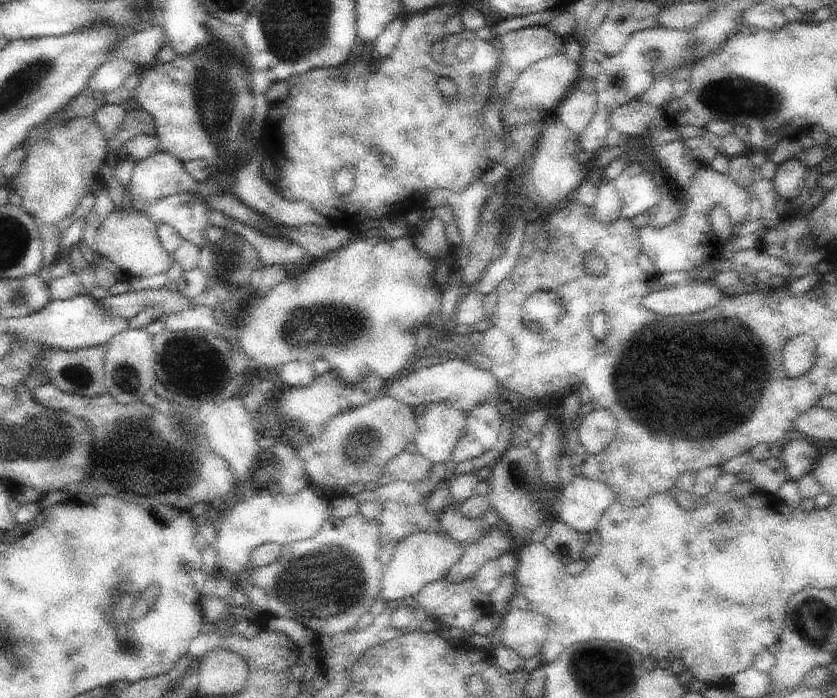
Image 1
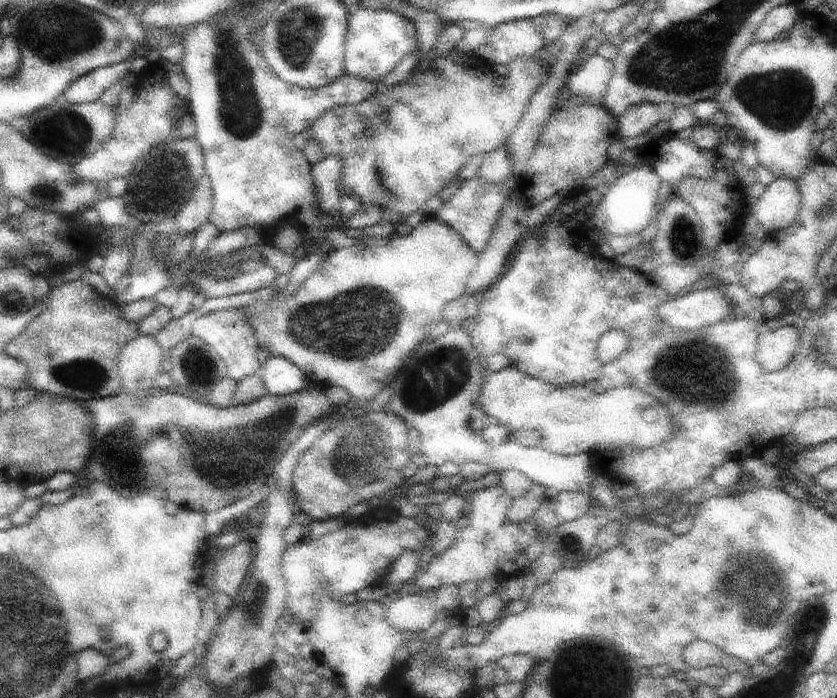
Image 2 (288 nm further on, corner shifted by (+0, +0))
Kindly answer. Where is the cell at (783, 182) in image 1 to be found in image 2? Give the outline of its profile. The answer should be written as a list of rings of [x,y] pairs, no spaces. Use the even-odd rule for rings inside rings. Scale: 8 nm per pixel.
[[[777,178],[757,200],[751,212],[767,236],[793,226],[801,214],[801,192],[797,182],[789,178]]]

